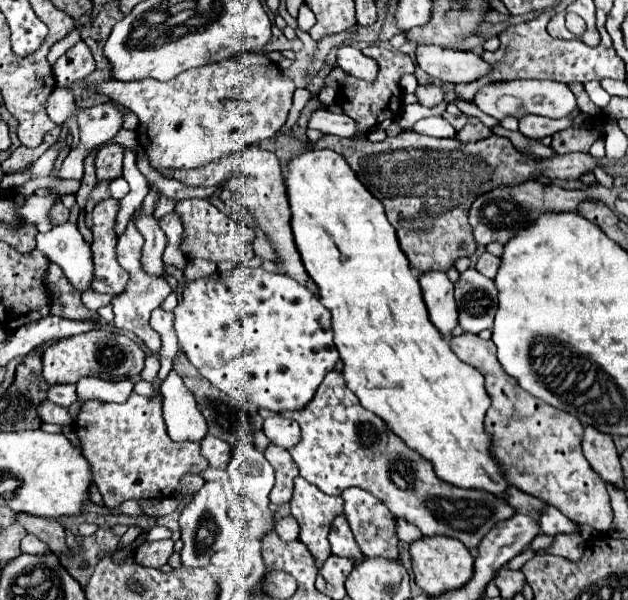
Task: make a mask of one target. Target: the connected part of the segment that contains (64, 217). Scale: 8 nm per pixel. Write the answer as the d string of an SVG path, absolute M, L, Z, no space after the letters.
M58 201L58 203L52 207L50 219L52 219L52 225L62 225L62 223L66 223L66 221L68 221L68 209Z

